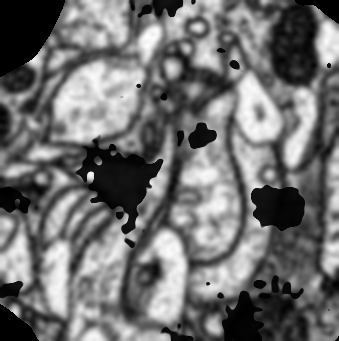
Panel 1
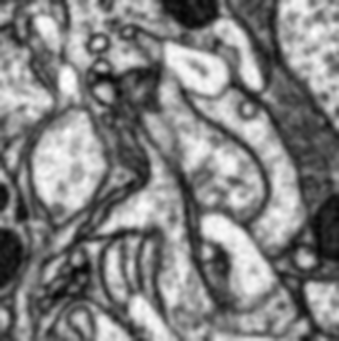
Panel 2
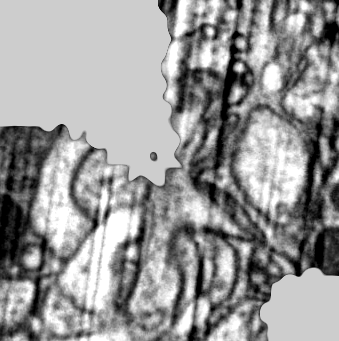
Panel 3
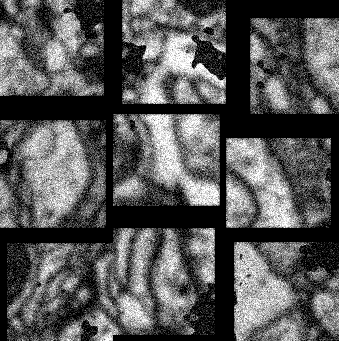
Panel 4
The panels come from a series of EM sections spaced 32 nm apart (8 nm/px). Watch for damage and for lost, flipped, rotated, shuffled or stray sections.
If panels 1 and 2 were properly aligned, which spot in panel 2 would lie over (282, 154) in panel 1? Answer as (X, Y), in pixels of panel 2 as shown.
(244, 85)

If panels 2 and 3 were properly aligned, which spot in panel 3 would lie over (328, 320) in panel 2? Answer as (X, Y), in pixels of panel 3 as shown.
(10, 320)

